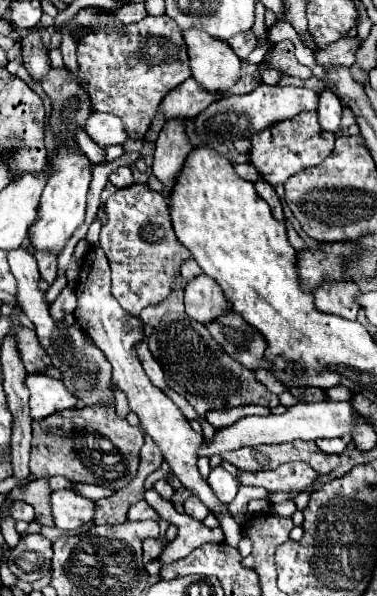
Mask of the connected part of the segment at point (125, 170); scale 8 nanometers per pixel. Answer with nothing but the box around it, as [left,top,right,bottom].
[109,167,133,187]

